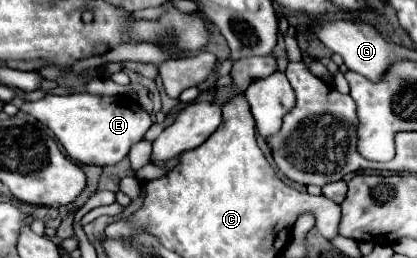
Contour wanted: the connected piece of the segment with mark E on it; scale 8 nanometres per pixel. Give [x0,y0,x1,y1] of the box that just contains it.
[19,93,151,165]

